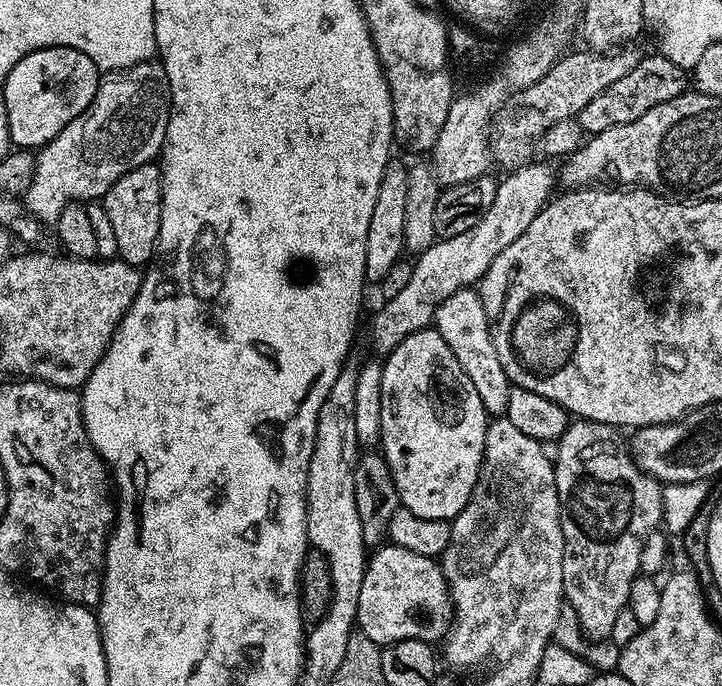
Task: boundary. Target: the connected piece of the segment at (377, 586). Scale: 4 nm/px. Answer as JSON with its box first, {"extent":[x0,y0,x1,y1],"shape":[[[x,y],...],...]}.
{"extent":[356,542,452,645],"shape":[[[388,542],[377,547],[376,552],[367,557],[368,565],[362,578],[362,591],[358,593],[358,614],[356,628],[378,645],[393,644],[403,640],[443,641],[452,623],[452,595],[448,592],[448,583],[444,571],[433,557],[413,554],[411,550],[402,550],[402,546]]]}

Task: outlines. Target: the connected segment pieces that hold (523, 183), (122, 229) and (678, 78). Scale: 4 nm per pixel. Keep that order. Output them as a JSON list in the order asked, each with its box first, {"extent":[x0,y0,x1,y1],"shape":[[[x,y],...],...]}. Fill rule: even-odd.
[{"extent":[372,162,558,354],"shape":[[[529,162],[522,167],[509,171],[508,176],[496,185],[494,202],[490,210],[470,230],[454,234],[454,238],[437,239],[425,252],[415,257],[410,283],[395,298],[384,300],[372,320],[372,344],[387,354],[410,334],[429,327],[436,319],[436,307],[460,288],[472,288],[490,270],[490,262],[510,246],[510,242],[522,238],[526,226],[544,209],[553,195],[552,187],[557,187],[558,176],[548,164]]]},{"extent":[102,163,162,266],"shape":[[[155,163],[143,164],[118,178],[114,186],[102,198],[106,218],[110,218],[114,230],[116,256],[127,264],[144,266],[156,254],[156,243],[160,237],[160,211],[162,210],[162,190],[160,189],[160,169]]]},{"extent":[578,55,685,134],"shape":[[[645,55],[628,74],[623,75],[618,82],[610,82],[610,86],[606,86],[602,94],[598,94],[590,103],[582,106],[578,117],[580,126],[585,133],[595,134],[602,130],[610,130],[610,126],[634,122],[634,118],[642,118],[646,110],[654,110],[654,106],[662,106],[662,102],[670,102],[670,98],[683,96],[685,91],[685,69],[679,68],[665,56]]]}]

